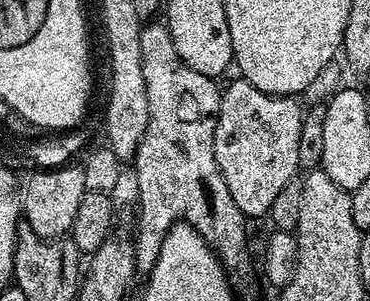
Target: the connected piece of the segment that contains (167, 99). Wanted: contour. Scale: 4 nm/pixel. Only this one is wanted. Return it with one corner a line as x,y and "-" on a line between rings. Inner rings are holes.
147,22
140,27
140,60
145,90
148,94
148,126
145,128
144,137
141,138
133,159
133,166
135,166
135,192
139,195
139,233
136,234
135,240
133,239
133,247
135,249
135,267
143,274
150,272
151,267
157,262
163,239
167,236
168,230
175,224
186,222
187,212
191,212
193,205
235,204
233,198
229,195
229,186
225,186
225,178
221,178
221,170
217,166
217,158
215,157
215,119
219,113
220,85
215,85
218,83
212,77
205,74
197,74
197,70
193,70
189,66
185,66
185,62
181,62
181,54
177,54
177,46
173,46
173,38
169,34
166,23
151,23
155,22

